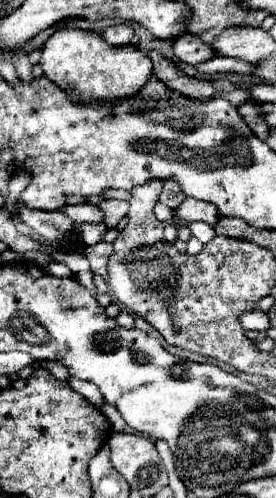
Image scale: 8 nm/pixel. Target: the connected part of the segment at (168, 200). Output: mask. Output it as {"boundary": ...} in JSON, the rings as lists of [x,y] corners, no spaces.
{"boundary":[[[168,180],[168,182],[166,182],[166,190],[162,190],[160,202],[164,202],[168,208],[176,210],[184,200],[186,200],[186,196],[184,196],[182,188],[180,188],[174,180]]]}

